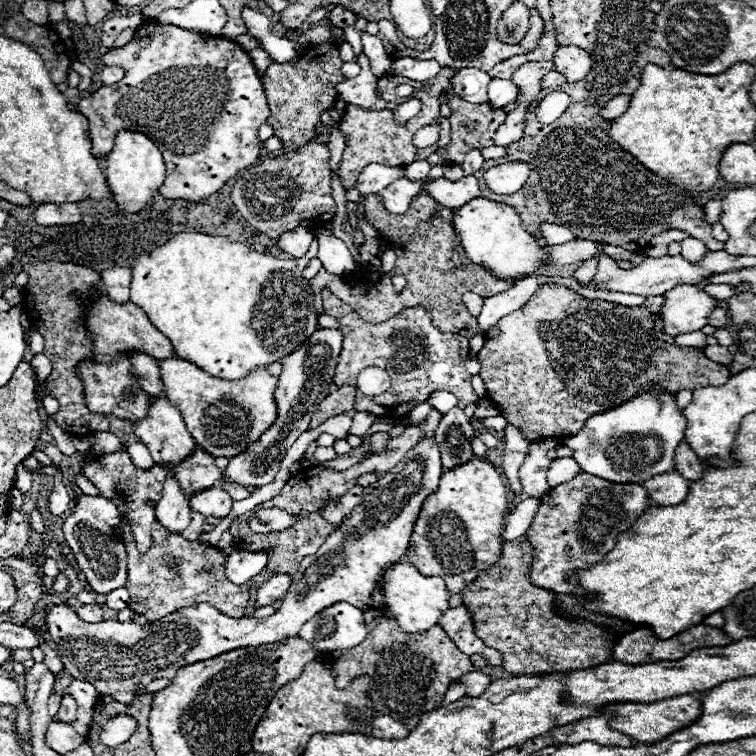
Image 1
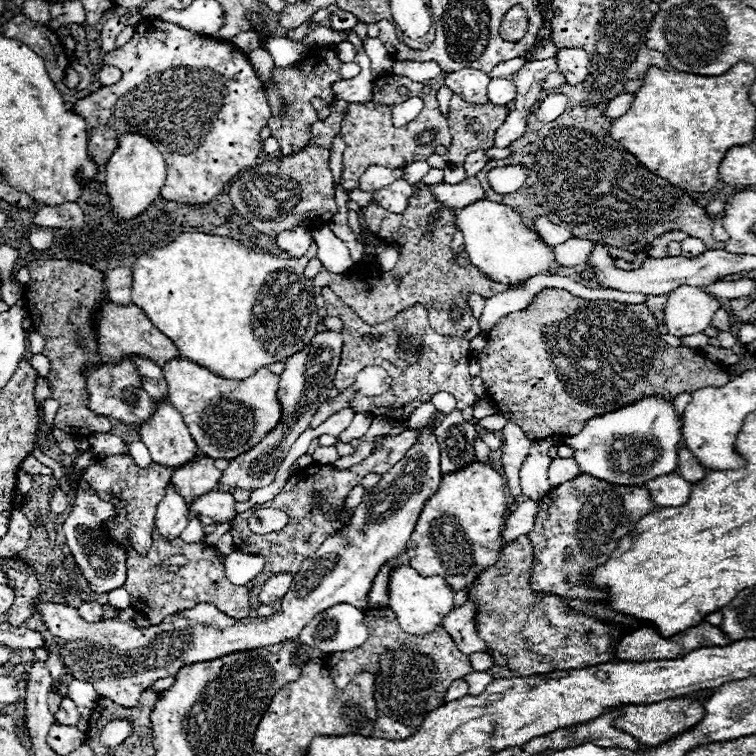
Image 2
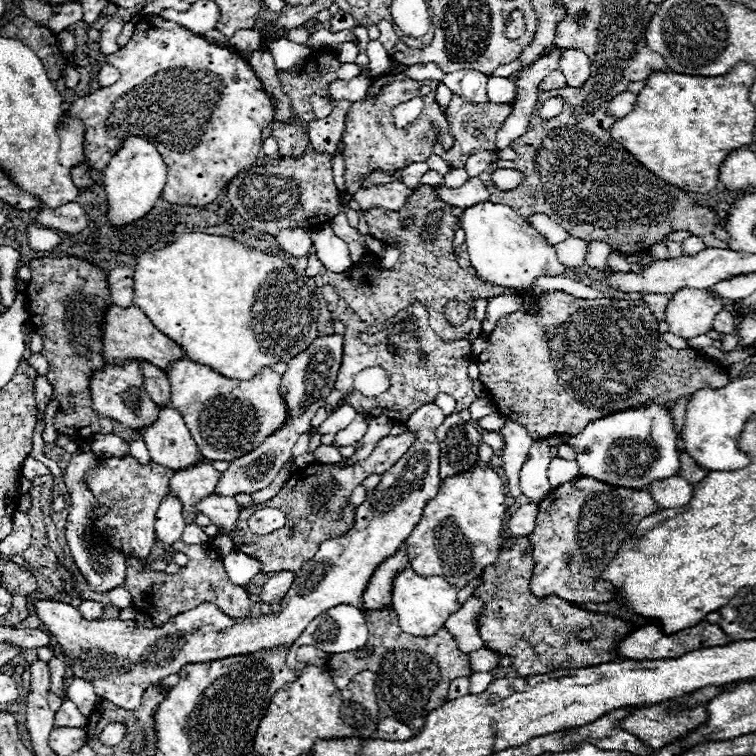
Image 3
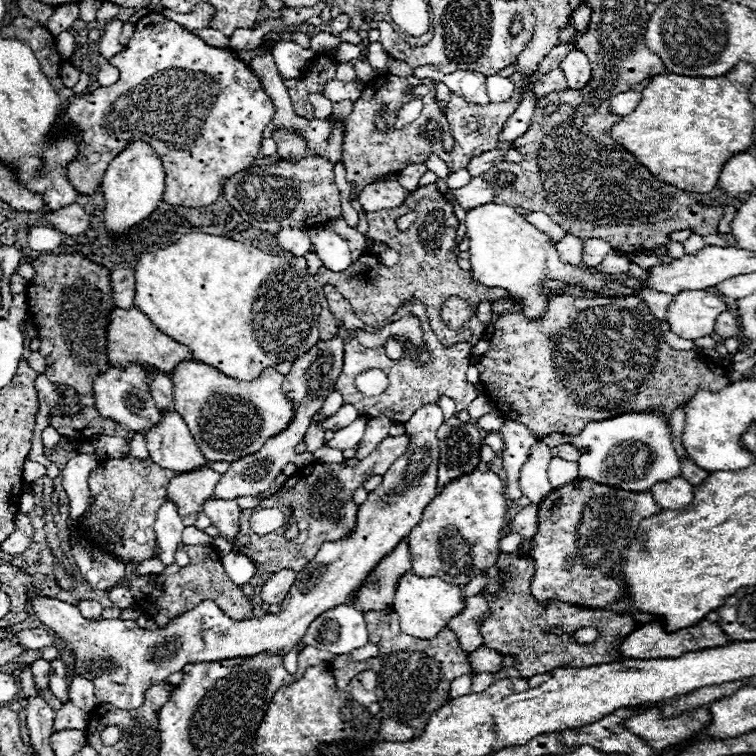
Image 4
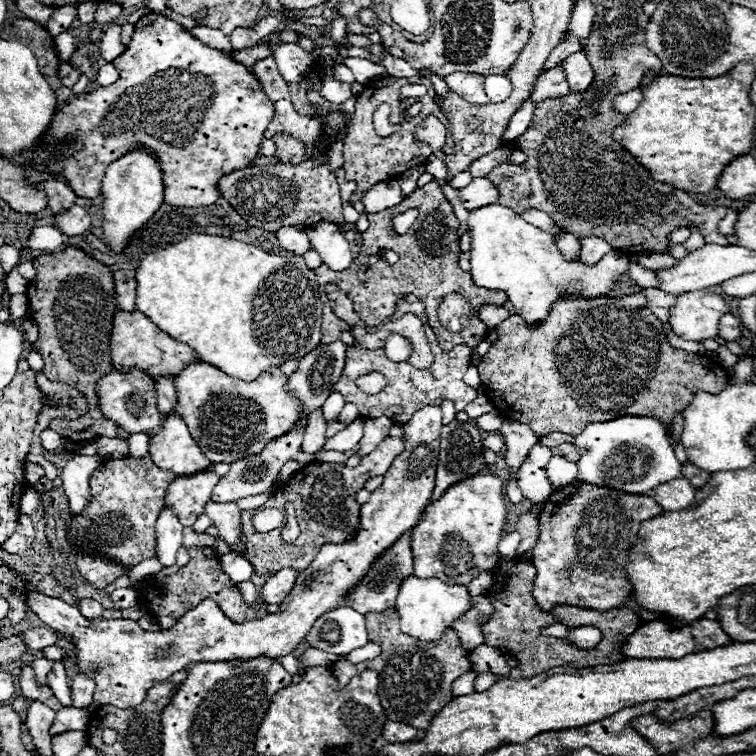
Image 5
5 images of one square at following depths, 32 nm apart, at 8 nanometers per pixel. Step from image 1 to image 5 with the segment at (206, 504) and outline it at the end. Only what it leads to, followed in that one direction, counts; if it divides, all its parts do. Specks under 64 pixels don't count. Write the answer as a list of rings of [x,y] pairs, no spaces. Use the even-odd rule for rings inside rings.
[[[212,502],[206,504],[204,514],[212,520],[212,524],[218,528],[218,536],[226,540],[230,546],[236,546],[240,540],[242,532],[242,522],[240,522],[240,508],[236,502],[222,504],[222,502]]]

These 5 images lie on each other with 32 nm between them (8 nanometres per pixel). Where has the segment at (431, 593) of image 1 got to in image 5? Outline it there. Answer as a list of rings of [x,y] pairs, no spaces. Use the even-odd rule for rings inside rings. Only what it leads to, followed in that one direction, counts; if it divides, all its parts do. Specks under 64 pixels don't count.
[[[410,576],[402,580],[398,596],[396,596],[396,610],[400,614],[400,630],[410,634],[418,640],[438,640],[450,624],[460,618],[470,608],[470,596],[464,586],[450,586],[438,578],[416,578]]]

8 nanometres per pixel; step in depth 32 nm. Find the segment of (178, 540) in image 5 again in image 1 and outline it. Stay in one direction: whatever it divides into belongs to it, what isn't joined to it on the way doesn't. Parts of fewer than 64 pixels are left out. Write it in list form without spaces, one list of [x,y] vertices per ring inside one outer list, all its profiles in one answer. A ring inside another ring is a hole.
[[[166,466],[168,474],[164,480],[162,500],[156,504],[156,518],[162,520],[162,526],[168,532],[182,532],[190,524],[190,506],[188,498],[184,496],[178,478],[174,474],[174,466]]]

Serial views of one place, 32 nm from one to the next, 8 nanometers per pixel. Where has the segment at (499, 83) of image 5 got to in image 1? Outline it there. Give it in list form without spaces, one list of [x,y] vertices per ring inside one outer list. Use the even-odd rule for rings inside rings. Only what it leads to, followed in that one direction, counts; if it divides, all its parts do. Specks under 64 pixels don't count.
[[[494,78],[488,84],[488,104],[494,108],[504,108],[510,102],[516,102],[520,94],[520,88],[512,80],[500,80]]]

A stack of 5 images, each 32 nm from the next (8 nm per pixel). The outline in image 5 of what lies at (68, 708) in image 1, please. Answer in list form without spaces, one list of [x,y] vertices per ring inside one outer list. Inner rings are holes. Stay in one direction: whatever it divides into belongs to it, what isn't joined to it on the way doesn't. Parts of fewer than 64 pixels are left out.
[[[64,706],[56,712],[56,720],[50,728],[50,734],[58,734],[66,730],[86,730],[88,722],[90,722],[90,712],[76,706]]]

